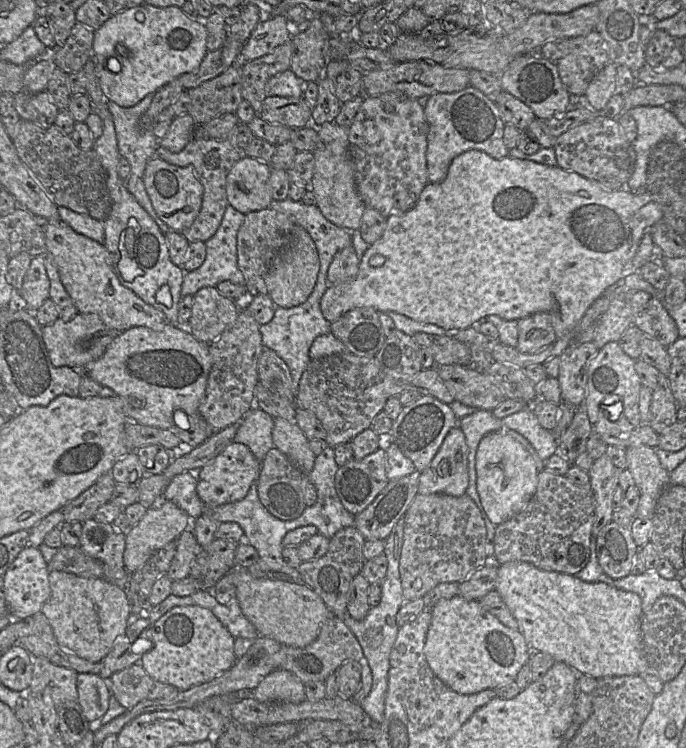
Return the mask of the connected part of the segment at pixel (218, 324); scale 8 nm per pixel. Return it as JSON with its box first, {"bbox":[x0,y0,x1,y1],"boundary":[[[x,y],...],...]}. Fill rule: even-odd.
{"bbox":[189,287,239,344],"boundary":[[[203,287],[193,295],[189,331],[196,340],[211,344],[236,321],[239,312],[237,302],[222,295],[216,287]]]}

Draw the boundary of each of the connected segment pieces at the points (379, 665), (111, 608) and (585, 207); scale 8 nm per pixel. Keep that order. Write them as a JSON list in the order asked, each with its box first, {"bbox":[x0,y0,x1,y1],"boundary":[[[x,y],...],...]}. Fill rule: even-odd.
[{"bbox":[341,516,405,723],"boundary":[[[404,516],[398,520],[385,540],[384,555],[387,558],[387,573],[381,587],[381,599],[377,606],[371,607],[363,620],[355,620],[348,613],[341,618],[360,643],[372,673],[372,687],[368,696],[360,703],[370,718],[382,723],[385,710],[385,696],[388,689],[388,672],[390,668],[390,653],[397,637],[399,627],[396,615],[405,602],[402,592],[399,561],[404,541]]]},{"bbox":[41,571,132,663],"boundary":[[[49,571],[50,597],[41,609],[59,645],[93,663],[101,662],[132,620],[132,606],[125,589],[100,578],[85,578],[63,571]]]},{"bbox":[320,150,663,338],"boundary":[[[468,150],[458,156],[456,156],[450,163],[448,173],[446,178],[440,183],[428,183],[424,189],[422,190],[419,199],[415,206],[410,210],[404,213],[394,213],[391,214],[389,217],[386,218],[386,228],[380,237],[374,244],[370,245],[368,249],[365,251],[364,255],[360,259],[359,263],[359,270],[356,277],[348,282],[337,284],[337,285],[330,285],[327,290],[325,291],[324,295],[320,301],[320,308],[324,318],[329,321],[330,323],[335,322],[338,320],[344,313],[347,311],[359,308],[359,307],[369,307],[373,308],[376,311],[383,312],[396,312],[402,315],[405,315],[415,321],[422,322],[422,323],[431,323],[435,324],[443,329],[445,329],[449,333],[456,332],[458,330],[466,329],[468,327],[477,326],[479,322],[487,316],[496,315],[505,320],[519,320],[521,318],[528,317],[537,312],[545,312],[551,318],[551,323],[554,328],[555,334],[557,338],[560,338],[566,334],[569,334],[578,323],[584,317],[586,311],[590,308],[590,306],[600,298],[603,293],[608,289],[610,286],[615,284],[618,280],[625,277],[626,272],[630,269],[630,264],[632,259],[634,258],[637,249],[639,247],[640,241],[645,233],[648,233],[650,228],[656,224],[658,221],[662,220],[663,217],[663,210],[660,203],[657,201],[657,196],[653,194],[645,194],[645,195],[634,195],[630,191],[627,191],[626,188],[612,191],[607,190],[603,187],[599,181],[587,179],[576,172],[569,172],[557,166],[548,166],[540,163],[536,163],[531,160],[524,160],[524,159],[517,159],[515,157],[506,156],[501,159],[494,159],[488,154],[480,150]],[[581,191],[586,191],[588,193],[588,197],[581,196],[579,193]]]}]

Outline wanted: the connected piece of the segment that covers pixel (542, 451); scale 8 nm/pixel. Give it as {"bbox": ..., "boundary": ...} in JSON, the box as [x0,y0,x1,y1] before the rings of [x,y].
{"bbox":[502,406,558,461],"boundary":[[[532,406],[506,416],[502,423],[504,428],[515,430],[524,436],[542,460],[546,461],[558,453],[558,443],[554,434],[541,426]]]}

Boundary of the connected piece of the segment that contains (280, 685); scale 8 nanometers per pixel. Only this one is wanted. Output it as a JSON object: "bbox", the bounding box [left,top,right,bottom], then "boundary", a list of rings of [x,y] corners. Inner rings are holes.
{"bbox":[252,669,306,703],"boundary":[[[275,669],[268,674],[252,691],[252,697],[261,703],[301,703],[306,700],[304,683],[284,669]]]}

